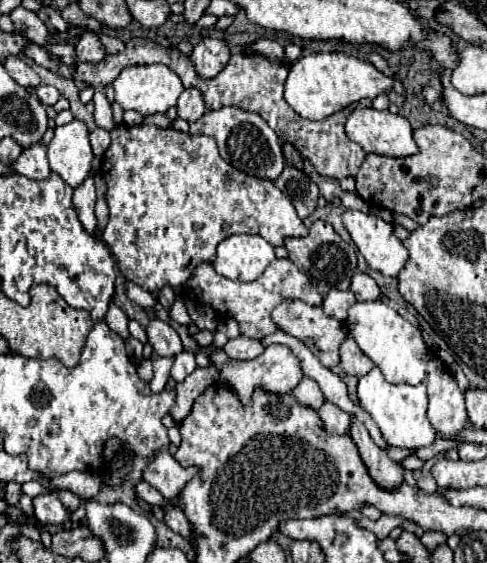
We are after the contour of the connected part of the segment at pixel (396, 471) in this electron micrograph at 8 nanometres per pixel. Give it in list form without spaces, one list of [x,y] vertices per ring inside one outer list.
[[[352,417],[352,427],[350,427],[350,437],[354,439],[358,453],[370,473],[370,477],[374,479],[374,483],[386,491],[394,491],[398,489],[398,485],[402,485],[404,481],[404,465],[398,461],[392,461],[386,451],[382,451],[372,437],[368,435],[366,427],[362,421],[358,421],[356,417]]]

